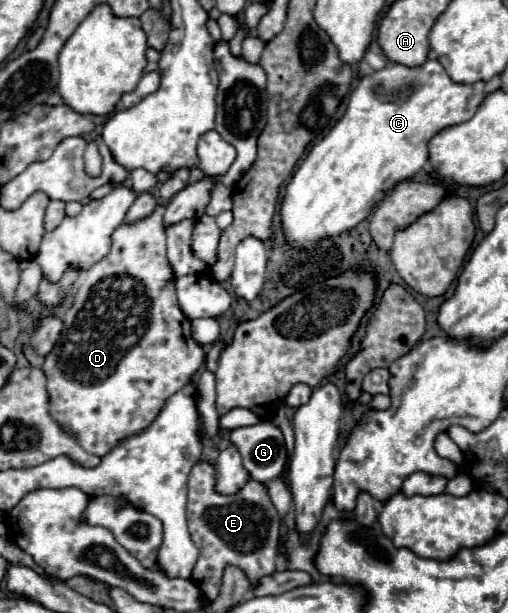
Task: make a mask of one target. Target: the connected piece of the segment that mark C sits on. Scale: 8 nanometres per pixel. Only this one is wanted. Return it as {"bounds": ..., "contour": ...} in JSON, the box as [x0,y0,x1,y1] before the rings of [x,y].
{"bounds":[281,69,485,249],"contour":[[[435,69],[427,85],[411,89],[405,101],[381,101],[371,79],[351,93],[345,115],[309,151],[281,205],[281,223],[287,241],[307,249],[315,241],[339,235],[361,223],[369,211],[399,181],[411,179],[429,159],[429,139],[449,125],[469,121],[485,99],[485,83],[455,83],[445,69]]]}

